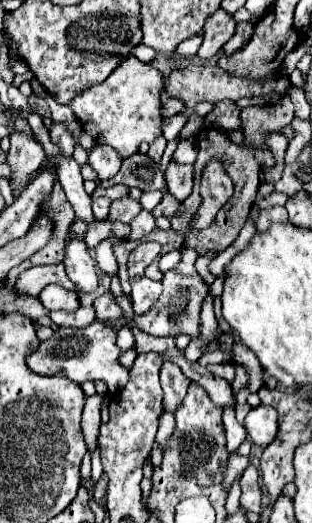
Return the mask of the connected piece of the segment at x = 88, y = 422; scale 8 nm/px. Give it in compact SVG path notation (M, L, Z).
M96 393L86 399L84 415L82 415L82 433L88 445L88 451L92 453L98 447L98 427L100 427L100 407L104 401L110 401L112 393Z

